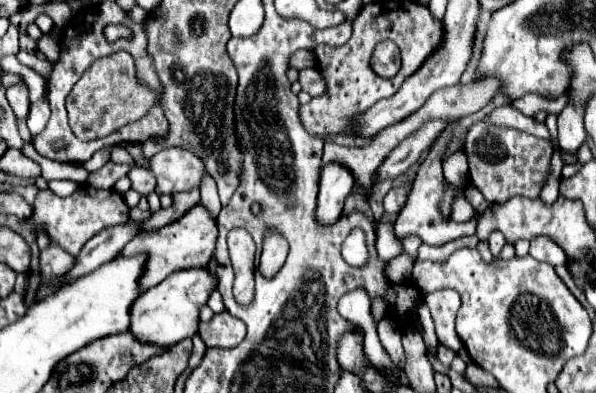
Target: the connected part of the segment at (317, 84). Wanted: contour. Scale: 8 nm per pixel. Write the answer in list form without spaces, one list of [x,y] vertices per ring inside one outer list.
[[[315,67],[299,69],[299,83],[301,83],[303,91],[307,91],[311,97],[317,97],[325,91],[325,83],[323,83],[323,79]]]

